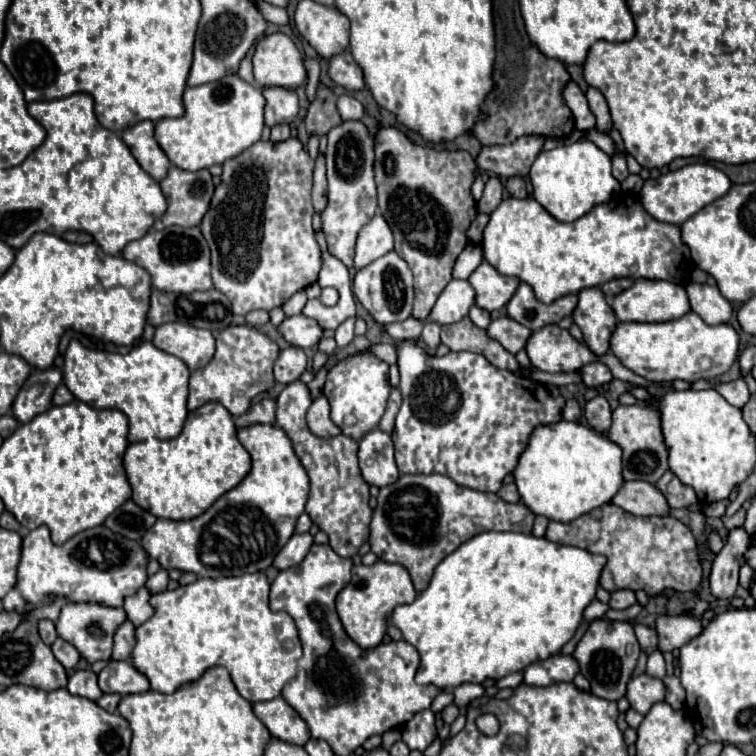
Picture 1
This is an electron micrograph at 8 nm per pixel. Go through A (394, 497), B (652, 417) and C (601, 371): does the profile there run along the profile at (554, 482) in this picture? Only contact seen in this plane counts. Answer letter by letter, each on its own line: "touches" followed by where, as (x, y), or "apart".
A: touches (528, 507)
B: touches (621, 455)
C: apart

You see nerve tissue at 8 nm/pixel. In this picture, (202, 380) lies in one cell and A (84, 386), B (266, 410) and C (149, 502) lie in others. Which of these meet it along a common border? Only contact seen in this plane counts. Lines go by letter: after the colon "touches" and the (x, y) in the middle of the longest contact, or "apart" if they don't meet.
A: touches (188, 392)
B: touches (247, 410)
C: touches (215, 401)

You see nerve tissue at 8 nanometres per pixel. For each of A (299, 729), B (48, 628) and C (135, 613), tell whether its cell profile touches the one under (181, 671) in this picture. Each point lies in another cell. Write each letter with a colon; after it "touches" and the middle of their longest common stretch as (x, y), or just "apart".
A: touches (266, 700)
B: apart
C: touches (152, 615)

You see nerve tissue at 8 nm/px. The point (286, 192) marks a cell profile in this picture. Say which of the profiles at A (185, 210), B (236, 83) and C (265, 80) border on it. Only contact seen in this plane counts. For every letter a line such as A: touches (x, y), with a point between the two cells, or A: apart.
A: touches (208, 207)
B: touches (240, 153)
C: apart

